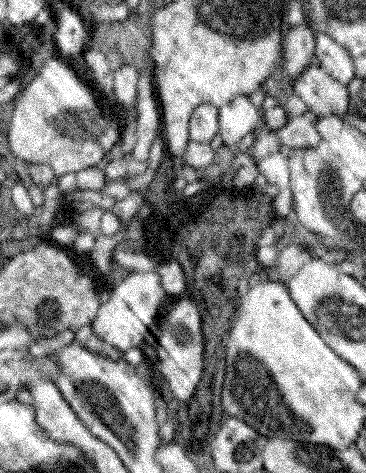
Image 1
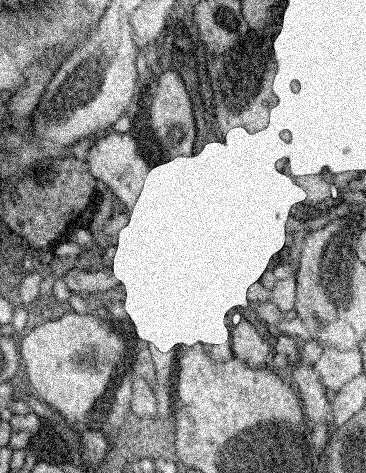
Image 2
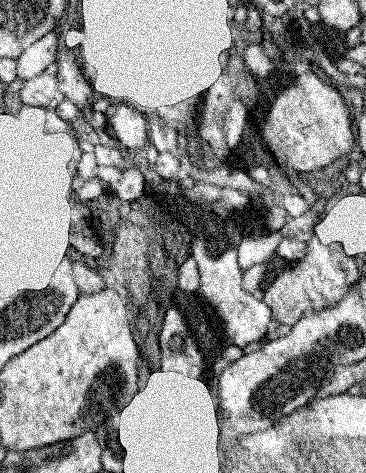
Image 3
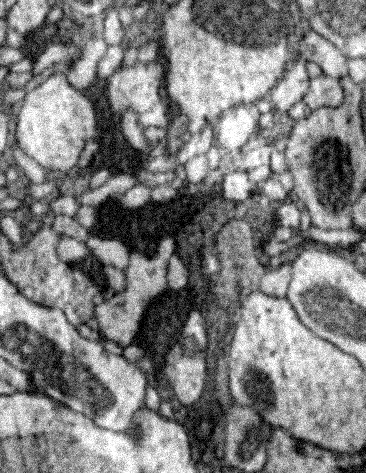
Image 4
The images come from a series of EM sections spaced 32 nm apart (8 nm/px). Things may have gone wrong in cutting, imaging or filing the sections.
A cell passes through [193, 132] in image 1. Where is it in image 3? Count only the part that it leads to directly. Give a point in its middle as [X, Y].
[164, 139]

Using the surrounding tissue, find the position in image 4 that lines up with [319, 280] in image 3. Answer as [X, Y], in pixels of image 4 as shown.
[46, 280]

